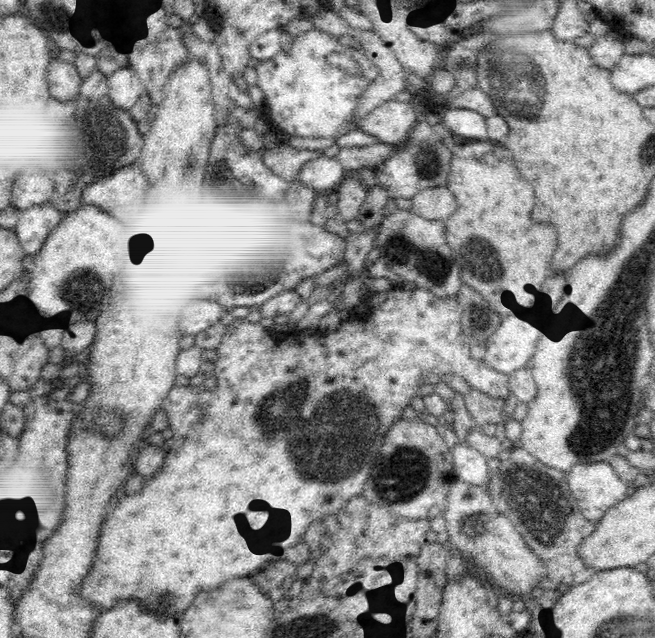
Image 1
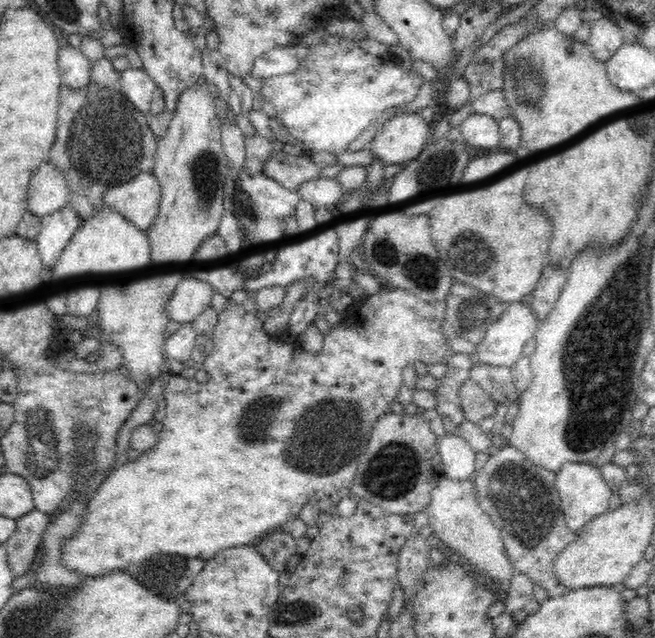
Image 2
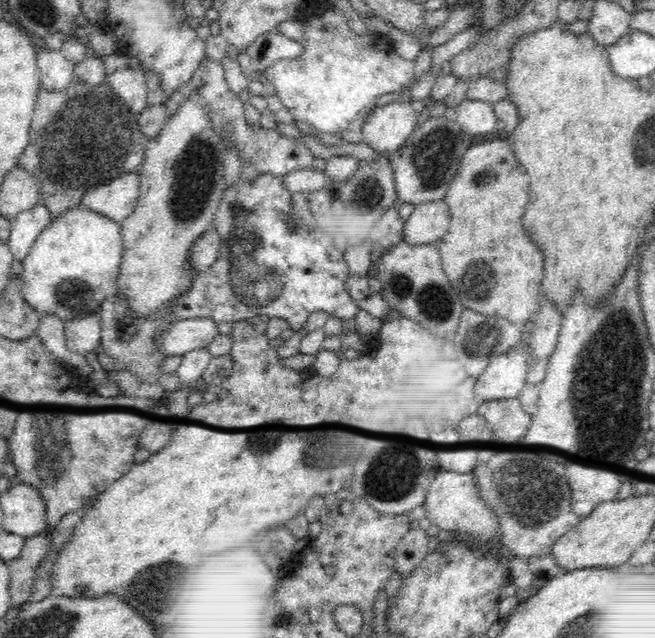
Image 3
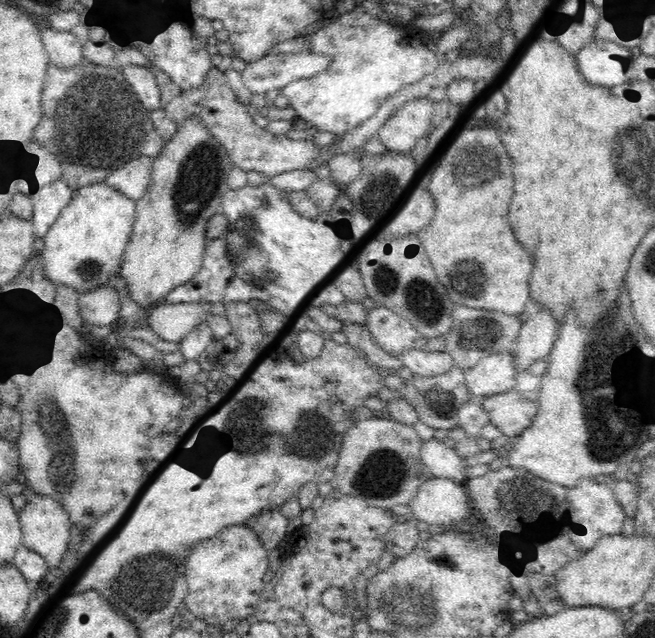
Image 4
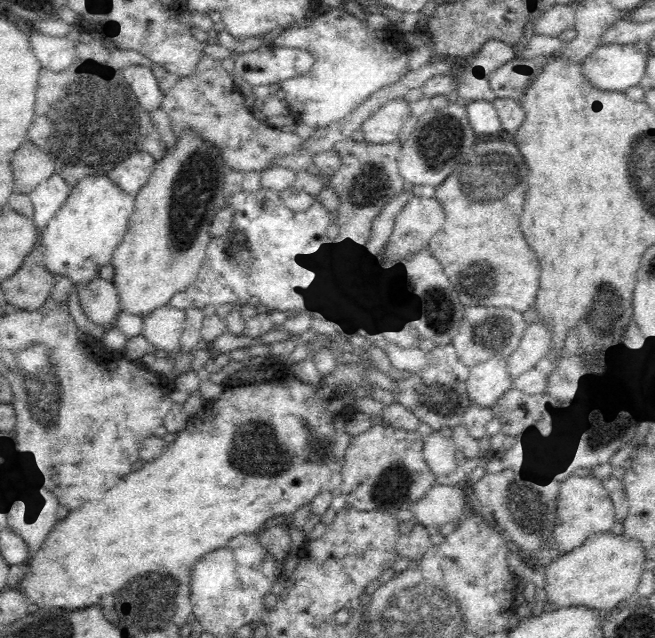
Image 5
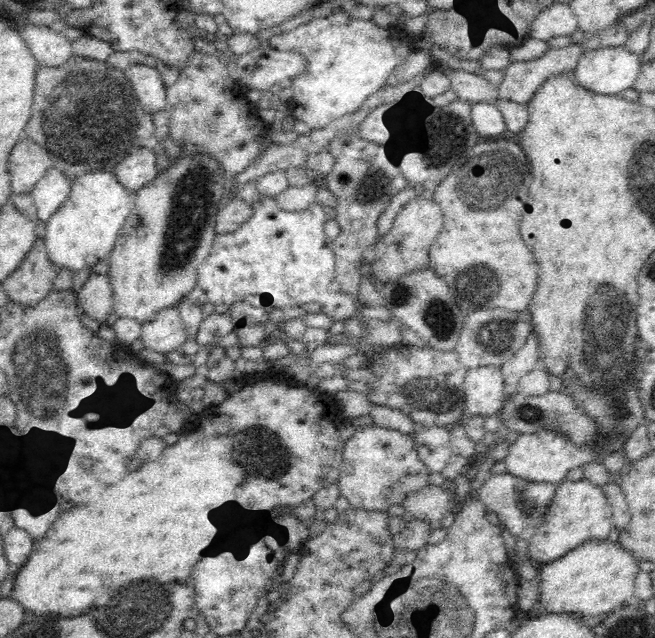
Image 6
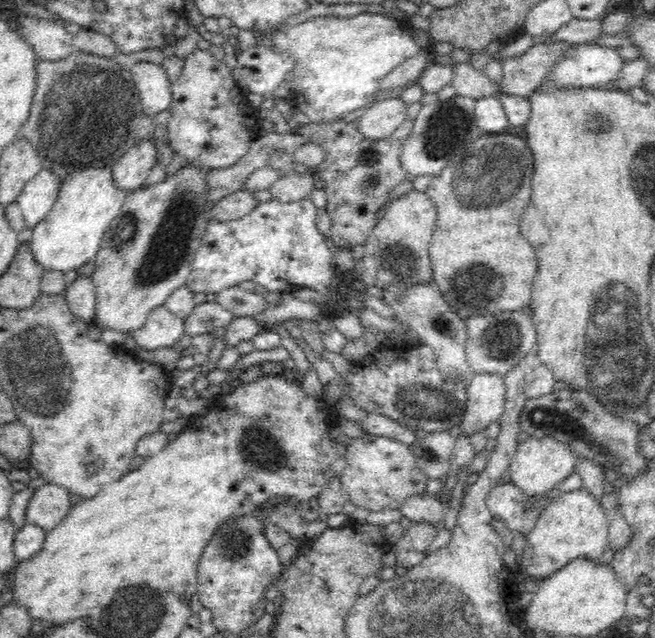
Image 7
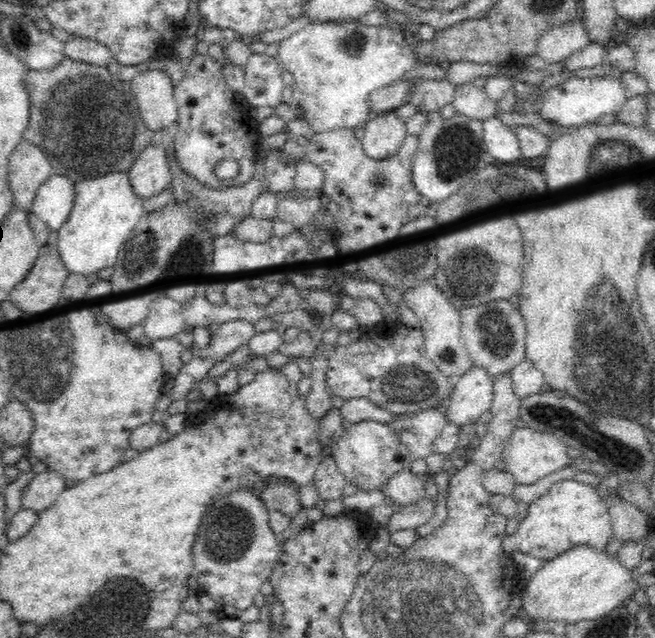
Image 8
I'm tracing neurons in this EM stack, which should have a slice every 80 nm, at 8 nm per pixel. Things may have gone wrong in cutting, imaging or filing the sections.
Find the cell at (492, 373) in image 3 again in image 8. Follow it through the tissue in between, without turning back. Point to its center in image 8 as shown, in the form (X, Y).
(472, 398)

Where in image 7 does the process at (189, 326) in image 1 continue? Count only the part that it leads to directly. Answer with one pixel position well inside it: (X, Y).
(162, 330)

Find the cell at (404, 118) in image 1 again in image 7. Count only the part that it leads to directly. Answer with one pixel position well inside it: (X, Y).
(381, 120)

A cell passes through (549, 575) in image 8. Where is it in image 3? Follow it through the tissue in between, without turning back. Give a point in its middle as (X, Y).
(606, 538)

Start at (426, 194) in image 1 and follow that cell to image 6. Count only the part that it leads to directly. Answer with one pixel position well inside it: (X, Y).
(406, 247)

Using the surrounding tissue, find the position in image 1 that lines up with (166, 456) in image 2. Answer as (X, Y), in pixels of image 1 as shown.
(171, 477)

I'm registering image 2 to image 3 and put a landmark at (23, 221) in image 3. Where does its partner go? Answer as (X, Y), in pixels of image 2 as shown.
(54, 219)

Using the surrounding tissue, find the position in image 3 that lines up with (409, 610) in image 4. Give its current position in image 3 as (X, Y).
(418, 618)

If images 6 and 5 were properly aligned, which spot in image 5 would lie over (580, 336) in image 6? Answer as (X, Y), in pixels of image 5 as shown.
(580, 336)

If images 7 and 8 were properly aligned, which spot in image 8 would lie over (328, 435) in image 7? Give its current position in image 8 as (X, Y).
(322, 422)

